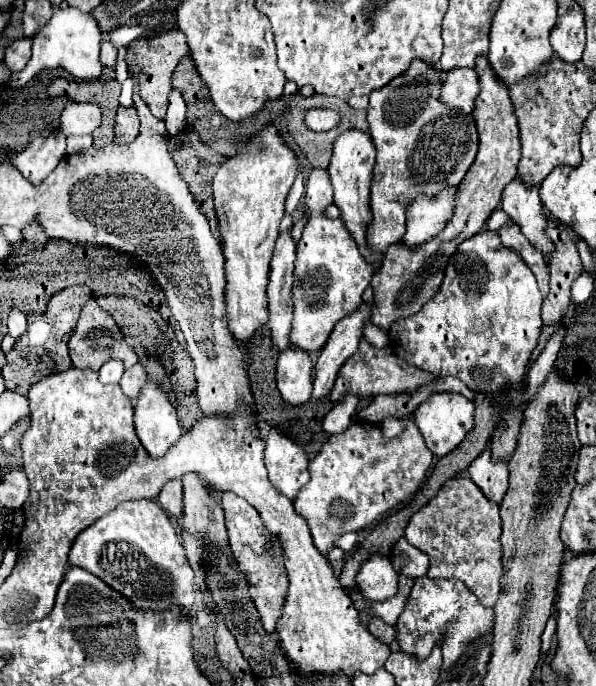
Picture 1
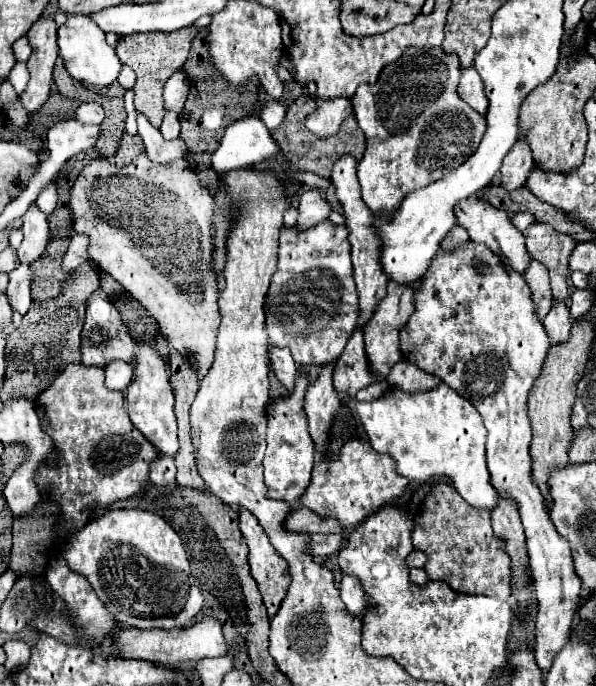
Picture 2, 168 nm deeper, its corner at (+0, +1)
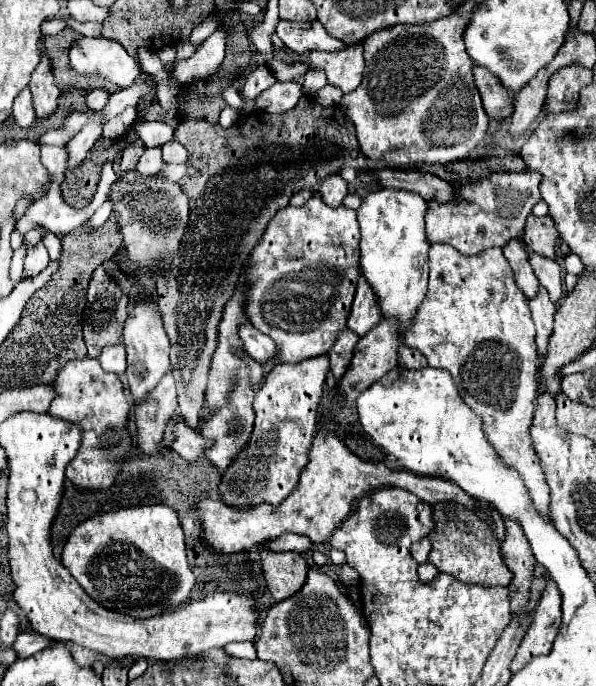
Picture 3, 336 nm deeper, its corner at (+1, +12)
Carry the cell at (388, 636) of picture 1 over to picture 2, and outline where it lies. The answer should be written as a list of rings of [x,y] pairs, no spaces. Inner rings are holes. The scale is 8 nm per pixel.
[[[352,575],[342,577],[340,597],[342,597],[346,609],[356,617],[364,617],[370,611],[370,603],[366,603],[366,593],[364,593],[359,579]]]

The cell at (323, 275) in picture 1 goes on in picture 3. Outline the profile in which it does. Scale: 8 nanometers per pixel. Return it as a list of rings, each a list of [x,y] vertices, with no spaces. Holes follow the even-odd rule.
[[[315,192],[303,206],[287,206],[279,210],[271,222],[257,248],[253,248],[247,272],[245,272],[245,314],[249,322],[263,334],[271,336],[277,344],[277,356],[263,362],[263,378],[273,370],[273,366],[283,362],[301,362],[327,354],[337,338],[337,332],[347,328],[347,316],[351,312],[355,288],[361,276],[359,270],[359,222],[357,212],[345,206],[331,208],[323,202],[319,192]]]

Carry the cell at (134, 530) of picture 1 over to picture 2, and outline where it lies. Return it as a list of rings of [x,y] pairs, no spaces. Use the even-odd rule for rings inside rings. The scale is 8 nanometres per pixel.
[[[112,509],[102,517],[92,519],[82,531],[78,531],[64,551],[64,559],[70,569],[82,573],[92,583],[98,597],[108,605],[110,613],[130,627],[138,629],[184,629],[202,611],[204,597],[198,591],[194,577],[190,575],[190,565],[186,551],[178,533],[152,511],[144,509]]]

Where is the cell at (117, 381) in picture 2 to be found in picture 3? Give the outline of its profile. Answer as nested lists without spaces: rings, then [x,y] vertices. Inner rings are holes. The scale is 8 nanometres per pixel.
[[[123,344],[105,346],[101,356],[99,356],[99,362],[101,362],[105,372],[123,374],[125,372],[125,346]]]

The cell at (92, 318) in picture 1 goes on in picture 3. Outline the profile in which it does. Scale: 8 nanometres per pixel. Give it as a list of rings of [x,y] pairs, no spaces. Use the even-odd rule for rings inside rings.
[[[99,266],[91,276],[89,290],[87,290],[87,306],[83,312],[83,336],[85,336],[89,358],[97,358],[103,346],[121,342],[121,328],[127,318],[127,304],[129,298],[121,292],[117,282],[105,272],[105,268]]]

